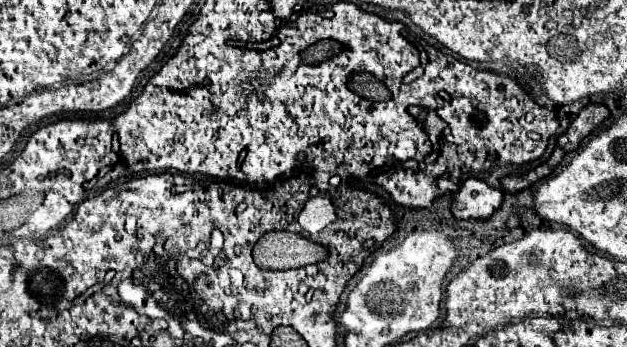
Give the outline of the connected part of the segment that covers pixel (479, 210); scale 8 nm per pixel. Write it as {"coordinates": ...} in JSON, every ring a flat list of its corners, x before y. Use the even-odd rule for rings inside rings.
{"coordinates":[[466,179,454,199,452,215,456,219,486,221,488,217,492,217,492,213,498,211,502,201,504,201,502,191,488,187,484,181,478,179]]}

